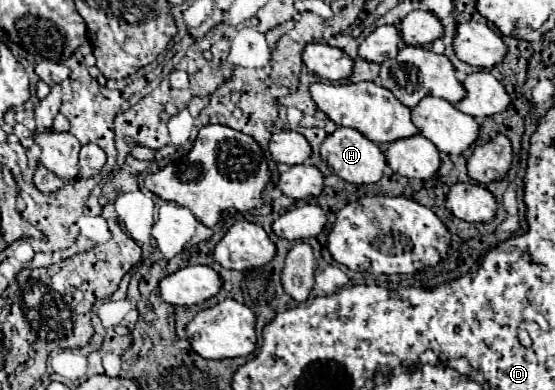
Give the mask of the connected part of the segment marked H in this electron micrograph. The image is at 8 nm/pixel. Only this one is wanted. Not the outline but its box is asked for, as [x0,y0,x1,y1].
[322,127,386,185]

